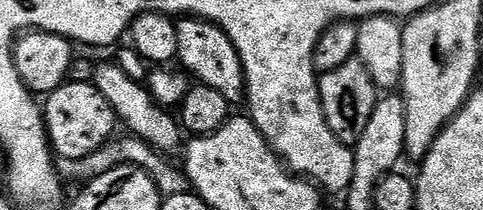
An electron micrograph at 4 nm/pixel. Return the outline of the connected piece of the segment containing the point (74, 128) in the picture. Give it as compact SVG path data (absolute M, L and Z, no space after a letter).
M95 83L64 84L46 97L42 104L44 129L48 131L48 142L53 153L62 159L85 159L104 147L113 139L112 131L118 128L116 112L102 98Z

